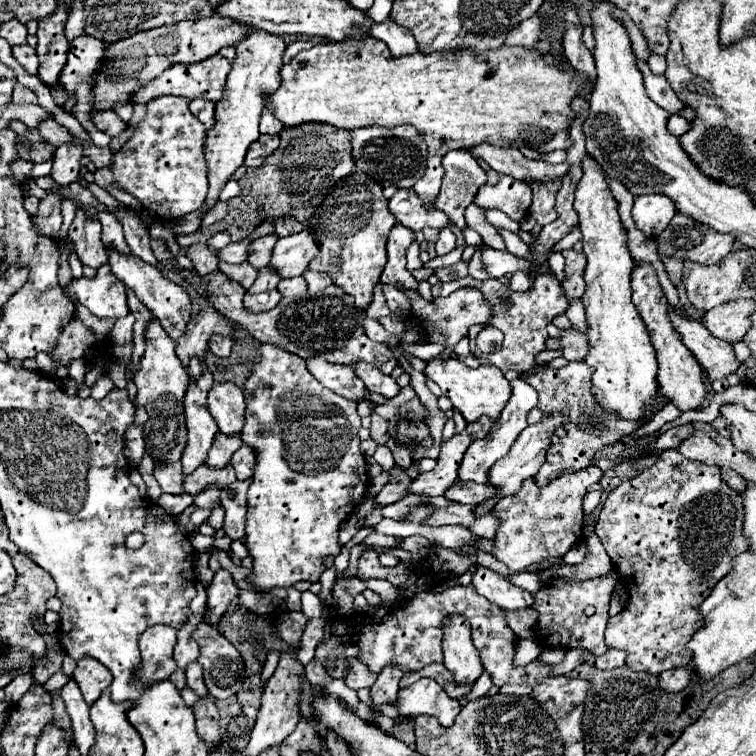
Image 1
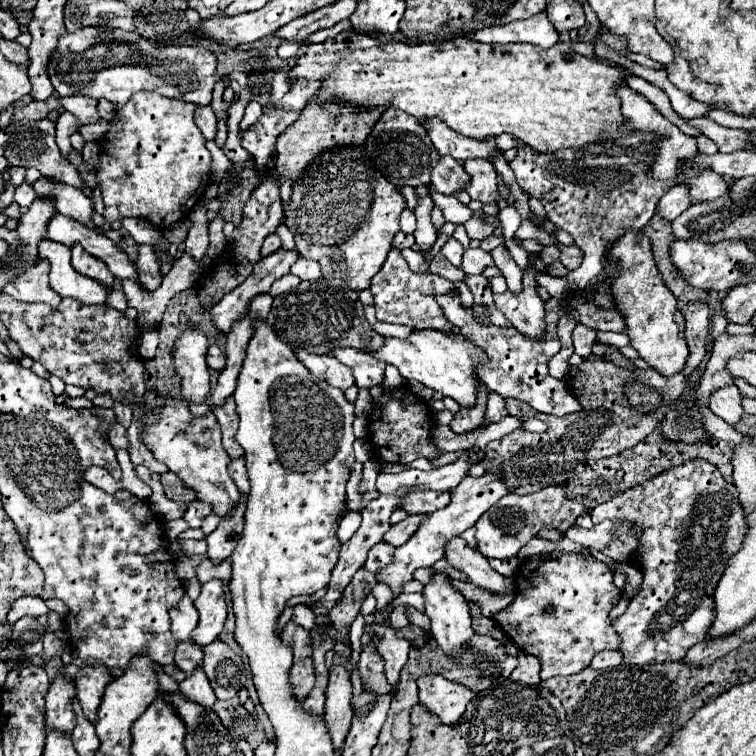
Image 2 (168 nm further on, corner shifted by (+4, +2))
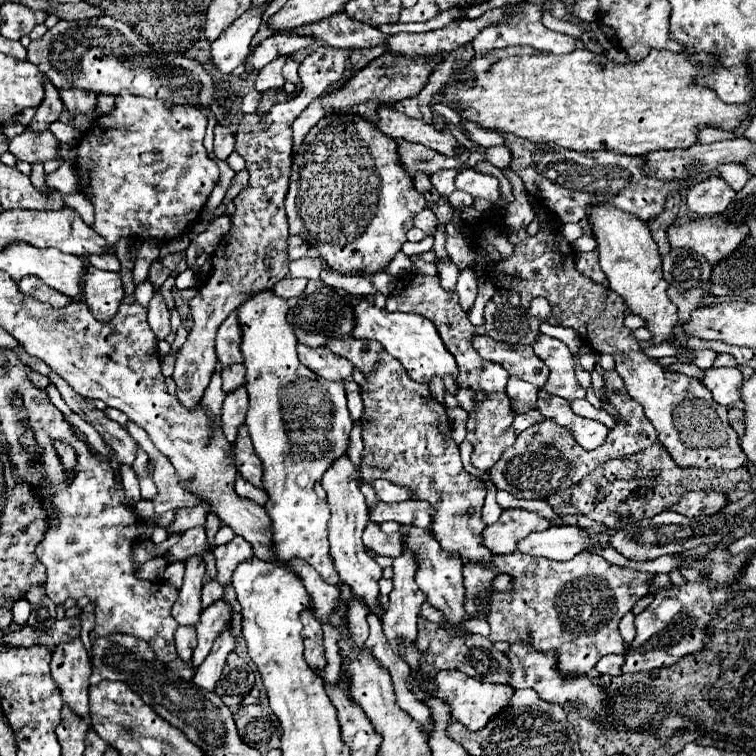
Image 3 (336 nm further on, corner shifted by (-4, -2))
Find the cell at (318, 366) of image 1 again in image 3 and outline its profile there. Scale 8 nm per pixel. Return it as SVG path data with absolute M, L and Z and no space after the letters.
M298 343L298 357L302 365L312 369L316 375L328 379L328 381L344 381L352 379L352 363L348 359L328 351L328 347L308 347L304 343Z

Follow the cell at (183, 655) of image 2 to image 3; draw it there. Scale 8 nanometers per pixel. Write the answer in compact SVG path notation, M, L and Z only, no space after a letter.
M180 625L174 633L174 639L176 639L176 649L178 649L178 655L182 661L190 663L192 659L192 651L196 647L196 629L194 627L186 627L186 625Z

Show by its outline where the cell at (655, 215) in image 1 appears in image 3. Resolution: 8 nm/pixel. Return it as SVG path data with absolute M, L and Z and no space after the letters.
M710 175L688 189L686 205L696 215L716 215L726 211L734 195L734 189L720 175Z

